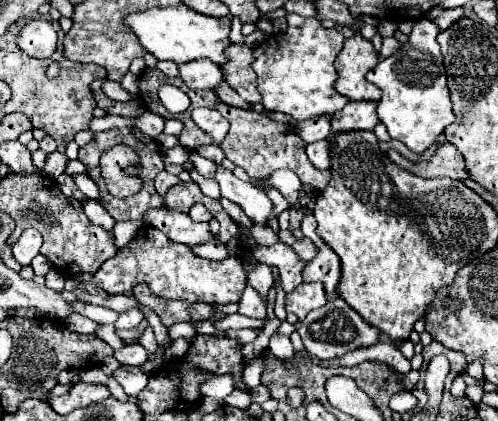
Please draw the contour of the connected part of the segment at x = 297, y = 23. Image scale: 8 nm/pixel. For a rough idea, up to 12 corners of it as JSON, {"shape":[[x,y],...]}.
{"shape":[[287,14],[253,48],[263,108],[335,114],[339,29]]}

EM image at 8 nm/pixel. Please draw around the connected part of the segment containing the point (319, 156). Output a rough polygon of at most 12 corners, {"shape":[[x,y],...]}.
{"shape":[[333,142],[307,144],[307,154],[315,168],[331,168]]}

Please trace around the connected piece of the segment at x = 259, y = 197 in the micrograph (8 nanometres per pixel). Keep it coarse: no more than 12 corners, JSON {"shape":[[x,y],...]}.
{"shape":[[217,166],[223,198],[255,224],[267,224],[273,204],[265,190]]}

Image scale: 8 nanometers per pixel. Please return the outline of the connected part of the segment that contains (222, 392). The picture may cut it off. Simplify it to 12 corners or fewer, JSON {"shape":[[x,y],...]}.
{"shape":[[231,372],[213,376],[201,386],[203,396],[217,400],[235,390]]}

